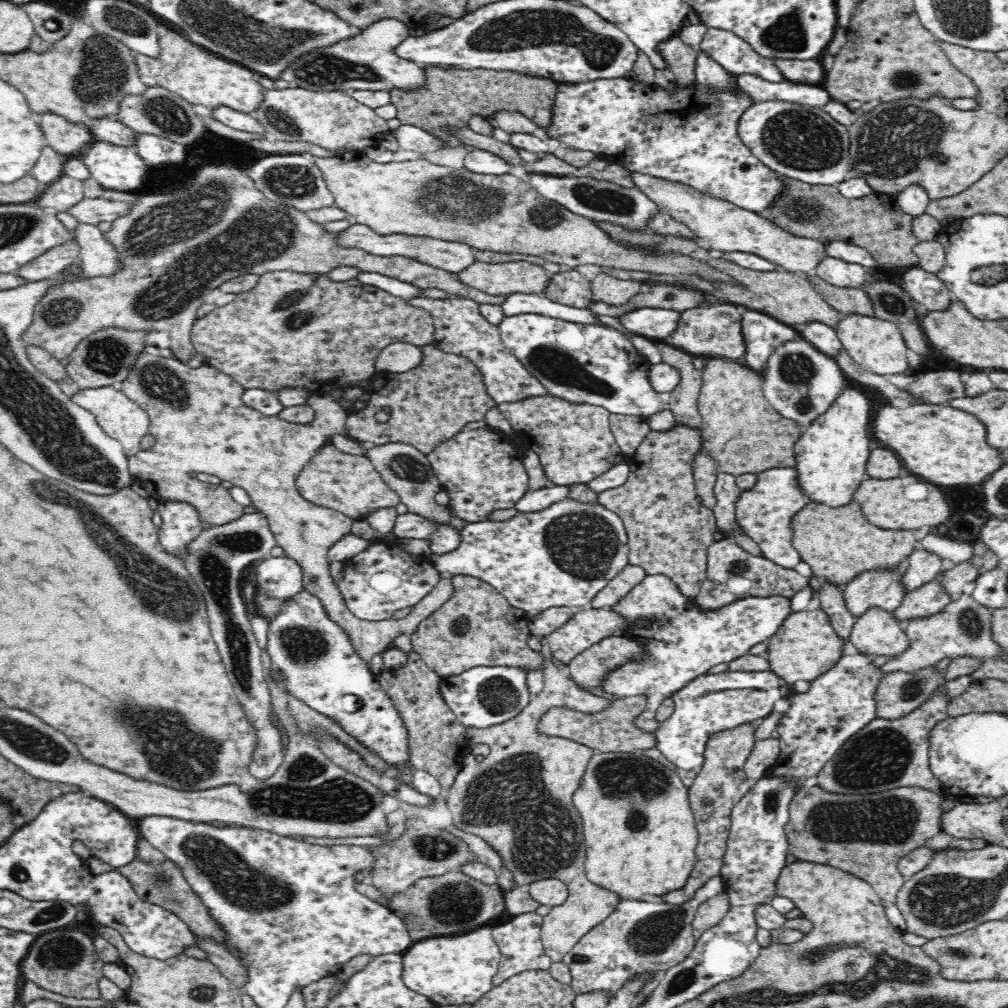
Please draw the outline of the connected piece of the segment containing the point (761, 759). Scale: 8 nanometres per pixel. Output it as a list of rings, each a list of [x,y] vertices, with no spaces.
[[[768,738],[759,740],[755,743],[753,752],[748,756],[743,766],[746,776],[750,778],[761,779],[766,776],[766,772],[777,761],[781,754],[779,740]]]

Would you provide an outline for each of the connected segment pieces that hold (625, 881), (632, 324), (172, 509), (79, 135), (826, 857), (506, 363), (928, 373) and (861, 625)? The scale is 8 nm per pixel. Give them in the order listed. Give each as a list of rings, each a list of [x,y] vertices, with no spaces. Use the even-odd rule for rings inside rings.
[[[595,752],[572,800],[584,822],[585,873],[590,882],[620,895],[622,901],[640,901],[646,894],[662,896],[684,888],[697,859],[695,848],[699,834],[689,805],[688,789],[673,769],[639,752]]]
[[[644,307],[621,314],[618,320],[624,326],[624,332],[664,340],[678,328],[680,314],[681,312],[676,310]]]
[[[158,501],[157,511],[162,517],[162,525],[157,530],[158,542],[168,554],[184,559],[188,552],[188,542],[200,536],[207,526],[196,507],[184,501]]]
[[[39,114],[40,131],[44,133],[46,144],[56,153],[68,158],[79,156],[93,141],[92,134],[83,124],[74,124],[62,115]]]
[[[802,785],[790,801],[789,821],[785,826],[789,852],[798,861],[828,865],[853,874],[872,885],[884,906],[895,903],[898,890],[906,881],[898,870],[898,861],[911,850],[923,846],[926,840],[941,830],[940,818],[944,811],[940,809],[940,804],[943,799],[943,794],[916,786],[902,786],[865,795],[836,794],[825,791],[820,785]]]
[[[415,297],[406,299],[424,310],[430,311],[434,326],[436,326],[436,344],[447,353],[468,357],[482,373],[482,383],[486,385],[486,393],[497,404],[516,402],[523,398],[548,395],[544,385],[528,372],[528,369],[512,354],[501,341],[499,326],[490,324],[479,311],[479,304],[469,298],[428,298]]]
[[[925,368],[919,376],[918,380],[904,389],[914,392],[914,396],[922,398],[924,402],[942,404],[965,396],[965,384],[960,379],[960,374],[954,370]]]
[[[870,607],[856,618],[849,642],[865,656],[896,658],[904,654],[910,645],[908,635],[899,624],[892,613],[880,607]]]

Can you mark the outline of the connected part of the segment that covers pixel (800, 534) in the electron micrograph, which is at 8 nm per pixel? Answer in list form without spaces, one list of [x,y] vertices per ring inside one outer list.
[[[852,500],[844,506],[832,507],[816,501],[807,502],[790,521],[793,530],[793,545],[801,559],[807,562],[820,580],[830,581],[843,587],[859,574],[872,569],[893,569],[904,564],[904,560],[914,550],[916,541],[911,530],[881,529],[870,523],[864,516],[860,505]]]

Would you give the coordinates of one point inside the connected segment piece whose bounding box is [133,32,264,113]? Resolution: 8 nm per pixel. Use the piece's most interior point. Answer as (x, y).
(198, 75)

